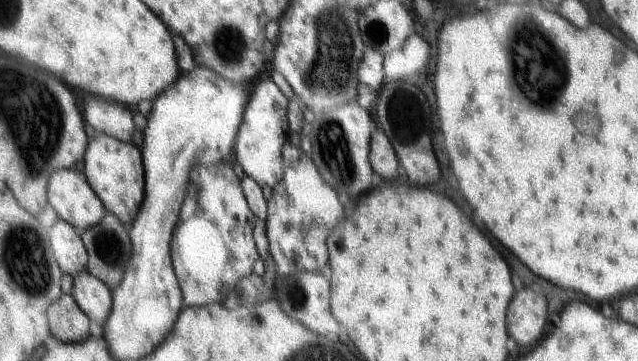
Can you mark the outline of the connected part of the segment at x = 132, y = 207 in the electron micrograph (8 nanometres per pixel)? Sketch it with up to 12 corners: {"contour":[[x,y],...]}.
{"contour":[[88,140],[85,179],[130,228],[144,198],[138,146]]}

